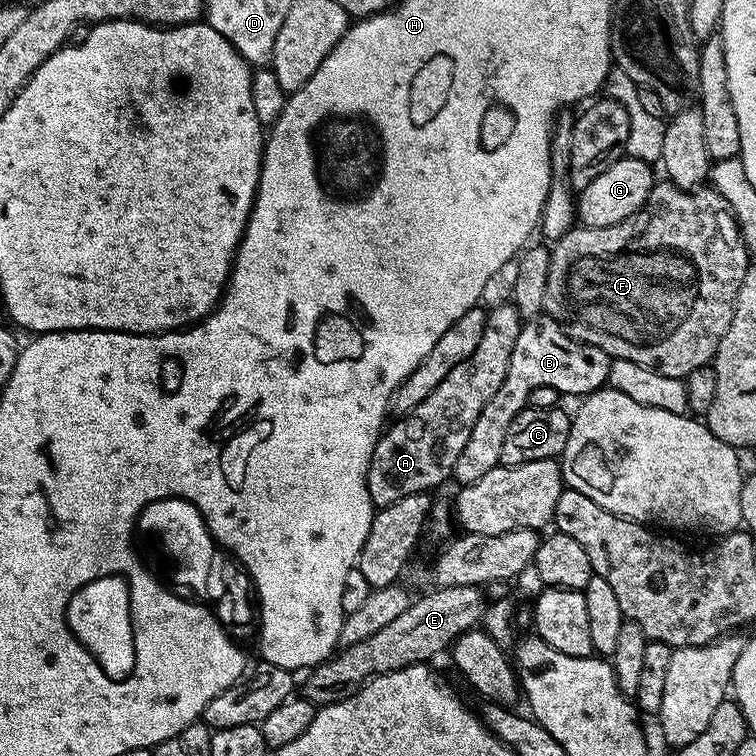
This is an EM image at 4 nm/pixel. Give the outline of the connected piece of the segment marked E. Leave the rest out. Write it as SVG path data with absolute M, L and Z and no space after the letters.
M467 584L466 586L446 586L445 588L433 587L432 592L425 596L416 596L412 605L402 613L395 622L387 624L383 630L378 630L370 638L343 647L340 651L328 657L323 664L316 665L302 680L302 695L304 699L317 706L337 704L350 698L360 688L366 685L375 676L390 674L394 670L402 670L406 666L415 664L428 664L432 662L439 652L447 653L459 636L464 632L473 631L481 623L486 607L486 592L483 587Z

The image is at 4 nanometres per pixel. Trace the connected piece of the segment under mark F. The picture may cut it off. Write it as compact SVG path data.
M670 182L653 183L650 190L650 198L630 218L618 222L614 226L602 226L601 228L585 228L573 226L573 228L555 241L551 249L552 261L550 262L550 278L546 282L546 302L544 312L557 320L569 336L579 340L582 344L598 346L606 350L606 354L618 360L638 362L650 370L654 370L663 376L670 378L683 378L694 370L711 364L716 358L716 351L726 334L726 330L732 321L732 310L736 306L736 295L746 278L746 270L750 263L750 253L744 239L740 237L740 228L736 225L736 219L732 208L711 186L701 186L695 190L679 188Z

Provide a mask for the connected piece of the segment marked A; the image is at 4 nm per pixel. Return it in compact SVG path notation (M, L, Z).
M504 302L501 308L491 309L486 318L486 330L482 330L482 339L478 342L478 350L470 354L466 362L458 362L438 386L418 406L399 417L396 425L389 427L376 441L372 457L368 463L368 493L377 509L390 506L401 498L410 498L410 494L419 492L431 493L445 479L451 477L454 462L458 462L458 454L466 450L466 442L470 442L470 430L474 430L474 422L478 422L478 414L498 394L498 386L506 382L506 370L510 370L510 354L514 354L514 342L518 342L518 334L522 321L511 303Z

